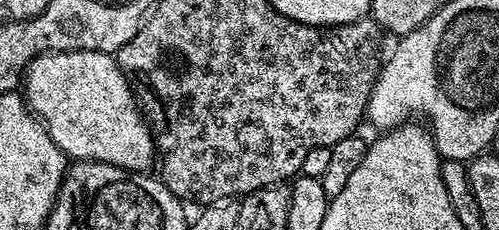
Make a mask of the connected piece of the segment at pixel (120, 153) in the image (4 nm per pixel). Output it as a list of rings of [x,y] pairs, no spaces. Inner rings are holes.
[[[52,52],[45,56],[37,57],[32,62],[25,73],[25,84],[27,80],[27,92],[25,91],[25,99],[28,108],[35,113],[36,116],[42,120],[47,133],[53,138],[53,142],[58,148],[68,156],[72,161],[82,162],[84,160],[96,160],[99,164],[112,164],[118,168],[124,168],[126,172],[137,172],[140,174],[146,173],[147,168],[151,164],[151,159],[156,159],[157,156],[157,140],[151,132],[147,129],[147,124],[143,121],[143,116],[139,113],[139,108],[135,105],[135,96],[131,93],[133,89],[132,81],[129,79],[126,72],[119,67],[119,61],[110,52]]]

